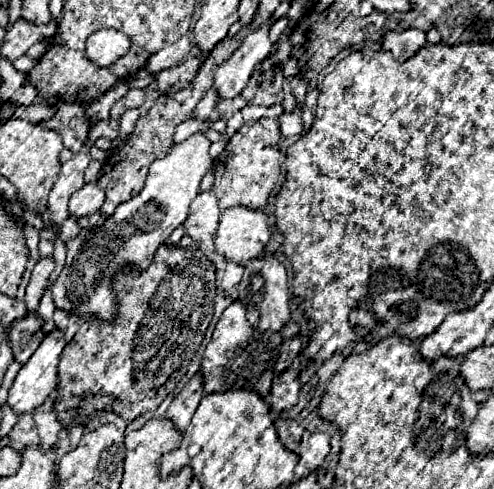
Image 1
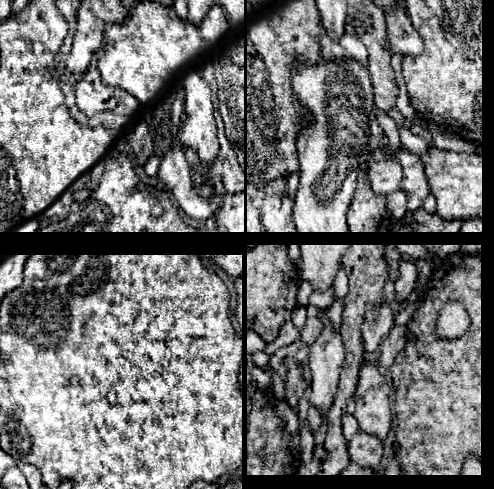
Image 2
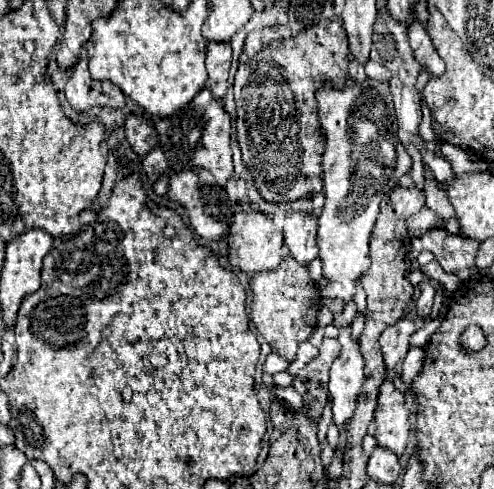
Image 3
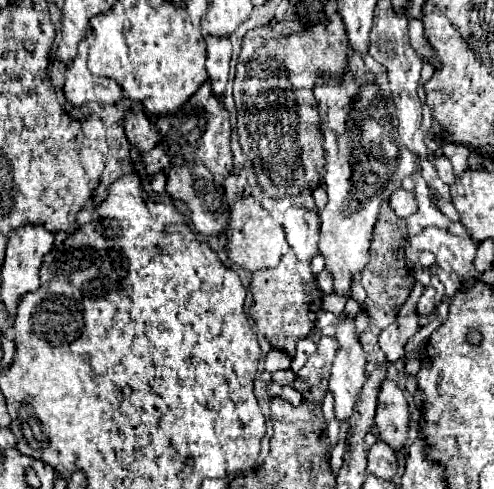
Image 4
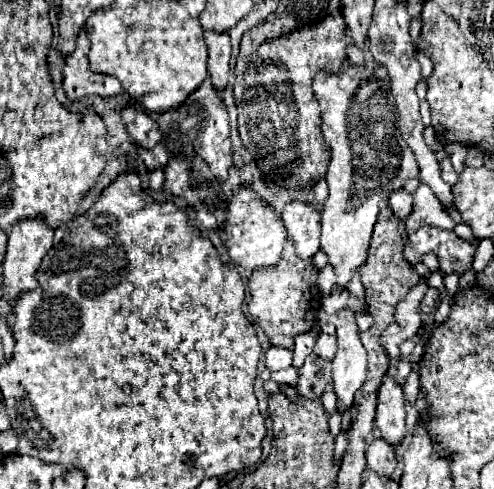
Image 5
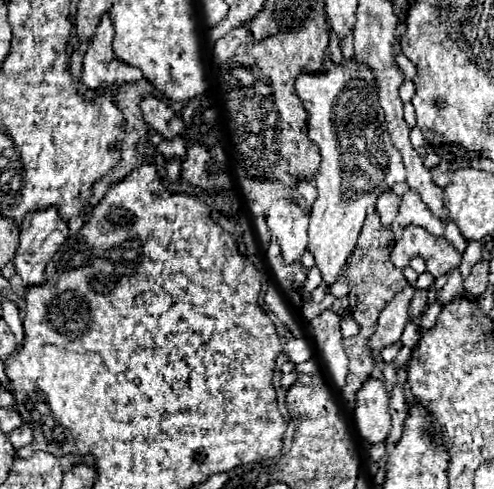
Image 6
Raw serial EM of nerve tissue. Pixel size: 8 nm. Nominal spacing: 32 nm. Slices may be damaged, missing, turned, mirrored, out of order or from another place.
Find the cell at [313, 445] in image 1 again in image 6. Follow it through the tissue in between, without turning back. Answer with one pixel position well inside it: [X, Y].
[99, 69]

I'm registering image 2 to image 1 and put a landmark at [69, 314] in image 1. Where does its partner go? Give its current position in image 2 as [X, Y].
[338, 65]

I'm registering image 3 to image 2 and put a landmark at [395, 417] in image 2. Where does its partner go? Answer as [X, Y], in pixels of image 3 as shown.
[413, 437]

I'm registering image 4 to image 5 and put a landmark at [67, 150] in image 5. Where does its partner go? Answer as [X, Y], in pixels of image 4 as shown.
[67, 150]

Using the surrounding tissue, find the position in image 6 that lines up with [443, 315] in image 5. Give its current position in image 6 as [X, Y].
[430, 319]

